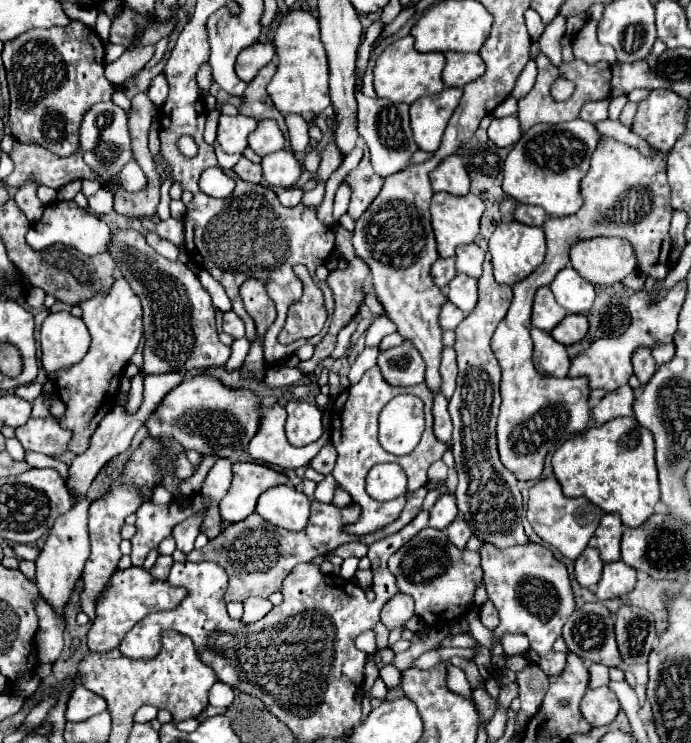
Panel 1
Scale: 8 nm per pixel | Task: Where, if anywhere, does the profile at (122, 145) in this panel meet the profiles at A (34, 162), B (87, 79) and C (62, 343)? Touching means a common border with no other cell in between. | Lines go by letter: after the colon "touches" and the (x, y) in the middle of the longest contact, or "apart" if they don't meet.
A: touches (88, 165)
B: touches (82, 119)
C: apart

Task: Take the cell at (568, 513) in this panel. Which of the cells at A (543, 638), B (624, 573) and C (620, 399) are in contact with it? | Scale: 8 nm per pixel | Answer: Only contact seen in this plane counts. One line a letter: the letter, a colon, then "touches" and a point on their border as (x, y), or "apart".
A: touches (548, 546)
B: apart
C: apart

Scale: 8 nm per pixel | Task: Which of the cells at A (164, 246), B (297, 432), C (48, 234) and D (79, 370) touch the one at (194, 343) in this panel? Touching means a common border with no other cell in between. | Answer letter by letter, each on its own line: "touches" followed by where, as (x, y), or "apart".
A: touches (157, 251)
B: apart
C: touches (109, 242)
D: touches (137, 297)

